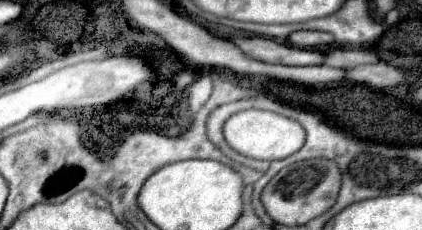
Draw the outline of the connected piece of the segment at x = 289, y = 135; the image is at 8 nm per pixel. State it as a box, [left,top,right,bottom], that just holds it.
[223,109,305,161]

